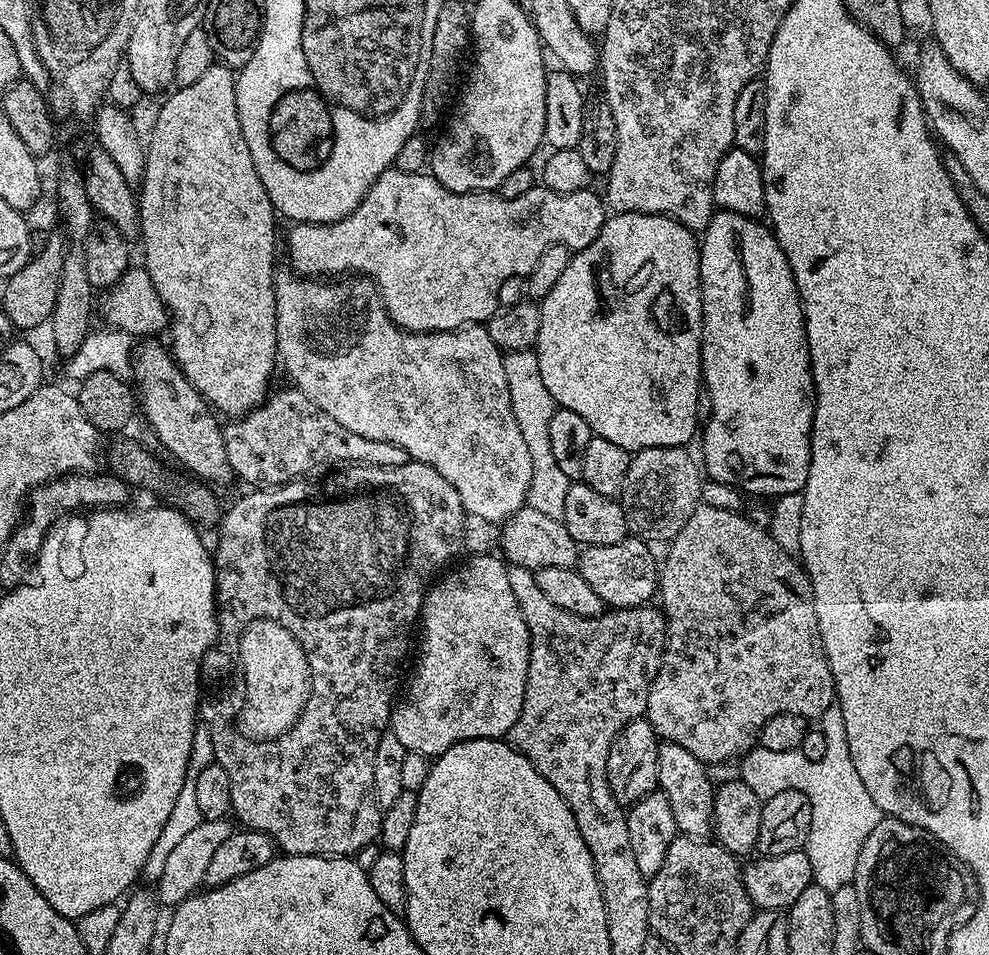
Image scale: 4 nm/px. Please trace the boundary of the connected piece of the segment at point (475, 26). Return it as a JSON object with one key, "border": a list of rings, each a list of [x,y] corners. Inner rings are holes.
{"border":[[[500,4],[497,8],[471,13],[474,52],[476,48],[473,88],[464,96],[460,116],[452,120],[452,140],[438,141],[430,152],[430,174],[448,192],[499,189],[506,174],[525,167],[544,140],[545,53],[536,25],[521,5],[520,8],[516,4]]]}

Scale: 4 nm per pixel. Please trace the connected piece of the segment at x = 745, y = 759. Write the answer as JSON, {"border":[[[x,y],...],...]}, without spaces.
{"border":[[[833,702],[819,717],[819,727],[826,734],[826,758],[810,762],[798,750],[794,752],[775,752],[755,747],[744,753],[739,761],[739,779],[754,790],[754,794],[763,797],[766,790],[779,790],[794,786],[806,794],[810,802],[810,834],[806,851],[812,867],[812,879],[830,894],[842,884],[853,883],[856,879],[856,856],[862,850],[870,830],[878,826],[882,813],[878,802],[870,798],[854,762],[850,758],[850,746],[846,742],[846,722],[842,722],[842,710],[839,703]]]}

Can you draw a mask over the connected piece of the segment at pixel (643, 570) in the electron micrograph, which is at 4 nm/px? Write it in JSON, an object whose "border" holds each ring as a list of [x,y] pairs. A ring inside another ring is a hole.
{"border":[[[639,538],[614,542],[614,546],[584,546],[578,552],[578,570],[609,609],[643,608],[658,592],[658,560],[648,548]]]}

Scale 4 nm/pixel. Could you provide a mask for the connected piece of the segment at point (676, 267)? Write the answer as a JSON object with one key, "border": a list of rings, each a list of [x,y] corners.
{"border":[[[616,212],[604,221],[602,230],[590,246],[579,249],[571,257],[569,265],[563,271],[554,288],[539,301],[542,326],[538,326],[538,338],[534,349],[538,358],[538,370],[542,370],[542,382],[546,390],[555,398],[559,407],[574,410],[581,418],[586,418],[593,436],[601,436],[614,446],[629,450],[670,446],[683,448],[688,439],[698,432],[698,394],[702,391],[702,373],[700,370],[700,335],[704,329],[702,298],[700,297],[700,246],[693,229],[679,224],[670,216],[654,212]]]}

